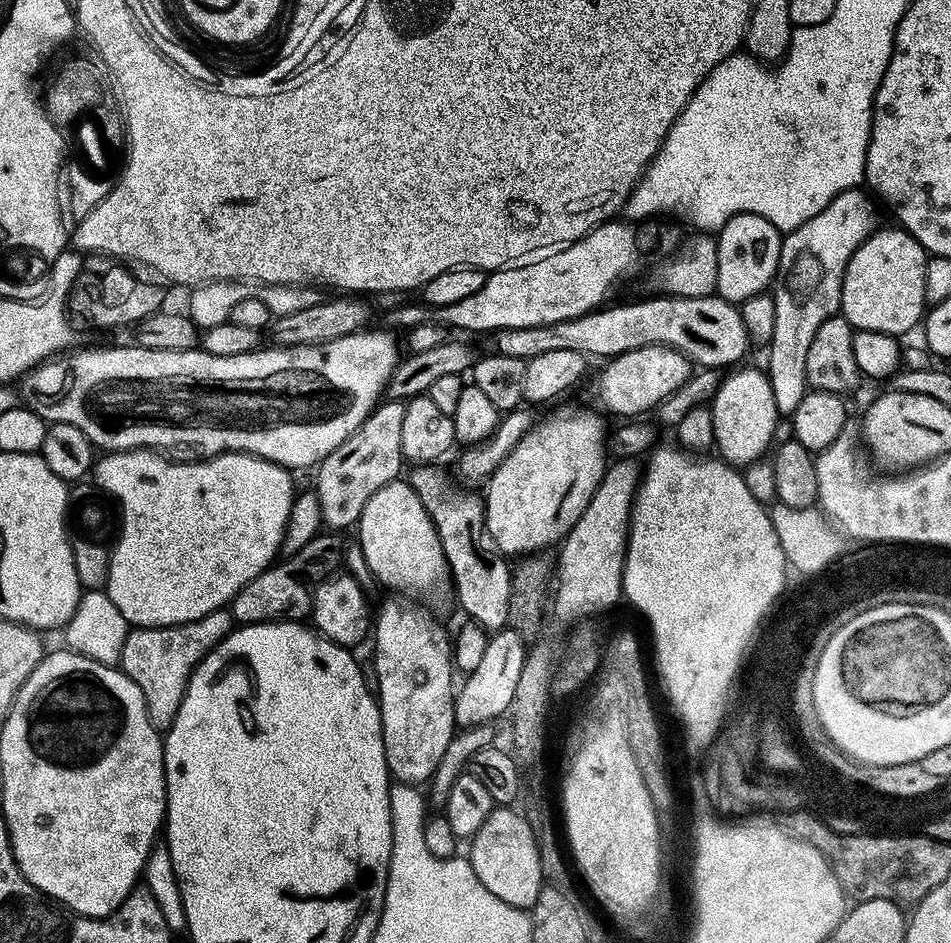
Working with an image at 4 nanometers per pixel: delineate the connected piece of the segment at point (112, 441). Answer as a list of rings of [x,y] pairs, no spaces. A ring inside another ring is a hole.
[[[365,330],[355,332],[342,338],[334,338],[329,344],[290,344],[287,346],[261,347],[259,350],[244,354],[234,354],[233,357],[218,357],[217,354],[197,350],[195,347],[184,351],[178,350],[150,350],[139,346],[132,348],[84,348],[81,352],[69,351],[67,354],[57,354],[42,364],[25,372],[18,384],[18,392],[23,403],[37,412],[48,424],[69,424],[78,426],[82,434],[97,449],[109,452],[129,452],[132,449],[159,450],[164,454],[171,454],[180,462],[200,462],[205,458],[222,456],[226,452],[246,452],[250,456],[260,456],[289,470],[308,468],[319,465],[381,403],[388,383],[395,371],[396,365],[402,359],[400,348],[396,340],[388,332],[372,332]]]

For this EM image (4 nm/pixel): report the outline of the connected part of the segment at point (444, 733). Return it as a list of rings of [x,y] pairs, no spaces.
[[[388,598],[380,608],[380,617],[374,620],[374,636],[376,632],[376,684],[374,680],[374,692],[378,697],[380,706],[380,721],[382,722],[382,734],[384,735],[384,749],[386,750],[386,762],[388,763],[389,773],[401,784],[414,784],[417,786],[431,781],[434,770],[438,770],[438,762],[442,762],[442,754],[446,754],[446,746],[450,746],[452,737],[456,735],[458,727],[455,720],[456,697],[454,686],[452,688],[452,674],[454,675],[453,665],[453,645],[450,643],[450,636],[444,633],[442,627],[430,613],[422,608],[415,608],[415,603],[409,602],[404,598]]]

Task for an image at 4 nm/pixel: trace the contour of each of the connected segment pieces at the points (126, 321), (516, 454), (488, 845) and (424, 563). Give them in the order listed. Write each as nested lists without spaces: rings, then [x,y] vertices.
[[[82,270],[72,283],[67,307],[71,315],[84,316],[85,320],[98,328],[120,328],[135,325],[148,316],[163,309],[166,292],[161,283],[138,282],[122,293],[117,274],[110,270],[100,276],[96,272]]]
[[[580,412],[577,416],[556,416],[546,421],[541,428],[540,425],[533,427],[486,481],[488,496],[483,497],[484,521],[497,553],[508,558],[523,558],[539,553],[544,550],[540,548],[548,548],[551,544],[559,545],[578,522],[578,518],[586,514],[586,506],[590,506],[590,498],[594,498],[594,490],[598,490],[604,477],[604,460],[606,429],[592,412]]]
[[[512,806],[493,807],[492,813],[470,838],[472,849],[466,853],[478,882],[490,890],[502,902],[515,908],[530,910],[536,904],[540,889],[545,887],[542,869],[539,866],[538,846],[525,817]]]
[[[407,479],[391,480],[389,484],[382,486],[382,490],[373,494],[370,502],[366,502],[366,506],[362,510],[358,521],[359,528],[360,552],[364,555],[364,564],[376,575],[378,583],[385,584],[392,591],[389,593],[399,594],[404,598],[428,596],[431,592],[438,591],[443,584],[447,585],[449,583],[448,563],[436,533],[436,524]]]

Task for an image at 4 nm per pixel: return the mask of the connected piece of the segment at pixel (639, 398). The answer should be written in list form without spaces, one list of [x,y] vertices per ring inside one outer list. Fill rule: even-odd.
[[[647,345],[645,348],[632,349],[629,352],[611,357],[600,372],[600,381],[596,384],[596,400],[612,416],[622,418],[640,418],[643,412],[651,413],[657,404],[662,403],[674,390],[678,390],[692,375],[694,368],[682,353],[666,345]]]

